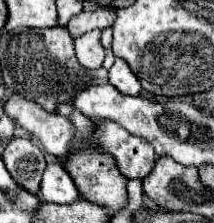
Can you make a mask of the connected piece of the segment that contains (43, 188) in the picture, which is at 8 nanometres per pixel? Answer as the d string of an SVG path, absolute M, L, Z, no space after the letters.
M52 163L46 167L42 185L40 185L40 195L48 203L58 203L58 205L70 205L80 199L80 193L70 179L70 175L62 169L60 163Z

